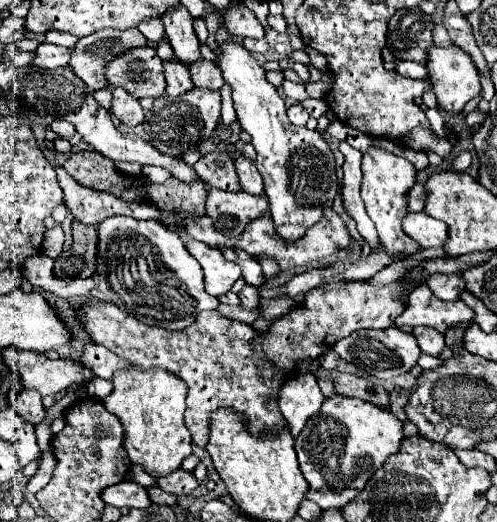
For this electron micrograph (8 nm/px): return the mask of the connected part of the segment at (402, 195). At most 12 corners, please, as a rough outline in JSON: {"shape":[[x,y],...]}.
{"shape":[[379,147],[363,153],[361,197],[389,255],[417,253],[403,233],[417,169]]}

